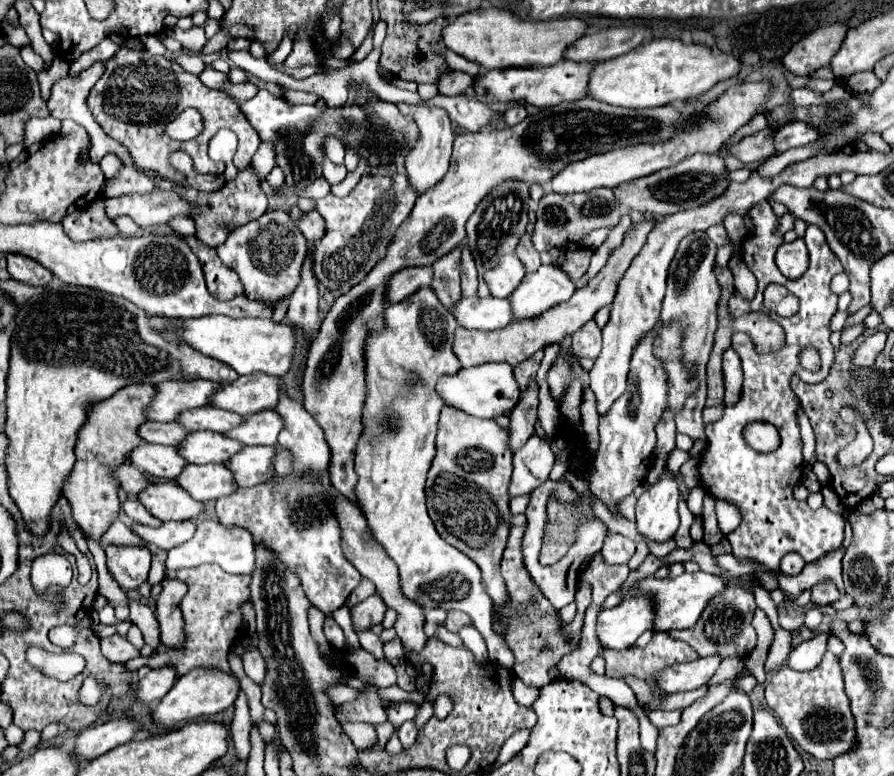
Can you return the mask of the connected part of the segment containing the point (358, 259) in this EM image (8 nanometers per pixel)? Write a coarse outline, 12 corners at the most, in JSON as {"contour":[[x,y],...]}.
{"contour":[[410,181],[316,201],[314,275],[346,293],[410,215]]}

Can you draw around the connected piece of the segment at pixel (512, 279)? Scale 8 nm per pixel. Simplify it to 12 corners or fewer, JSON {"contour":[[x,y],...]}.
{"contour":[[514,253],[484,275],[494,297],[510,297],[526,269]]}

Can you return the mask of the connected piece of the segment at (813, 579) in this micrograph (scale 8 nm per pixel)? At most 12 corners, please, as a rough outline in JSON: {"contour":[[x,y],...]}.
{"contour":[[844,549],[808,563],[802,573],[776,575],[782,591],[798,595],[820,581],[832,581],[840,593]]}

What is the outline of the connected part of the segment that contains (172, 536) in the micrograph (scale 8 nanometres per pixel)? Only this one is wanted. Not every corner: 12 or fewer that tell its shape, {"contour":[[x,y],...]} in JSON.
{"contour":[[164,523],[158,529],[132,525],[156,549],[170,551],[192,539],[196,525]]}

